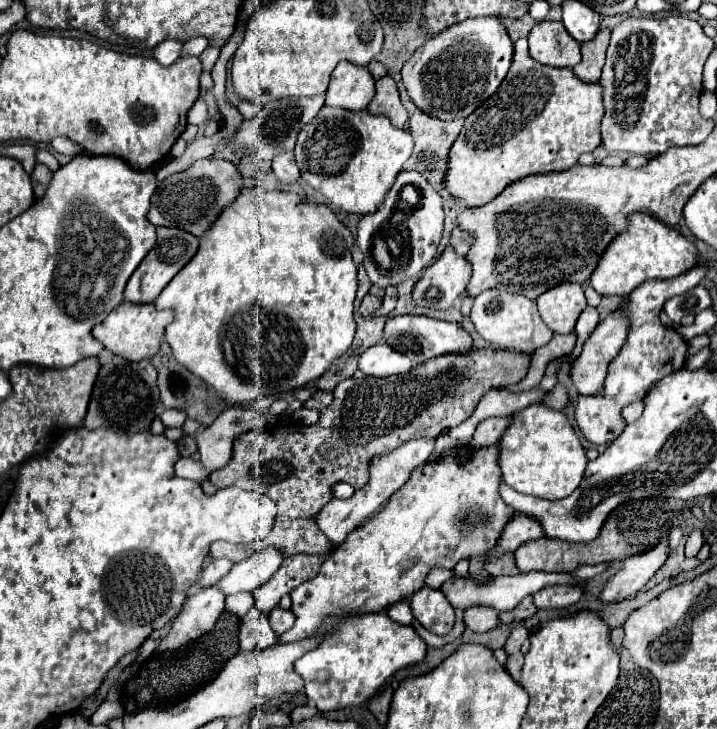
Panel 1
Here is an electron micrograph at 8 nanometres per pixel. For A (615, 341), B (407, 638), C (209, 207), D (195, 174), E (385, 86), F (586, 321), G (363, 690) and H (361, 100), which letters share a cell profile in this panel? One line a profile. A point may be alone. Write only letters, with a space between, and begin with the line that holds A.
A
B G
C D
E
F
H

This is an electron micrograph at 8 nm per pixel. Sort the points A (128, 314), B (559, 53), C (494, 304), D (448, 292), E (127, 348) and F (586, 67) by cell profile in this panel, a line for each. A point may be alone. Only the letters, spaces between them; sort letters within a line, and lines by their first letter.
A E
B
C
D
F

